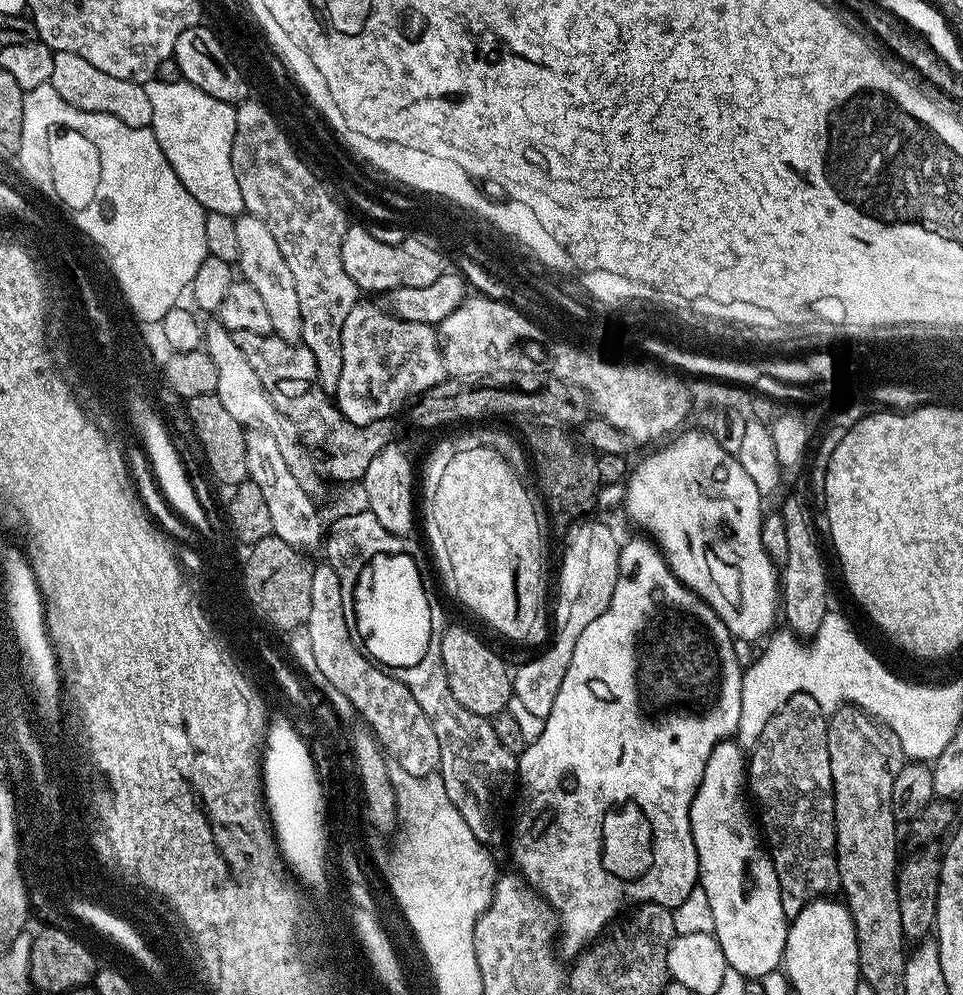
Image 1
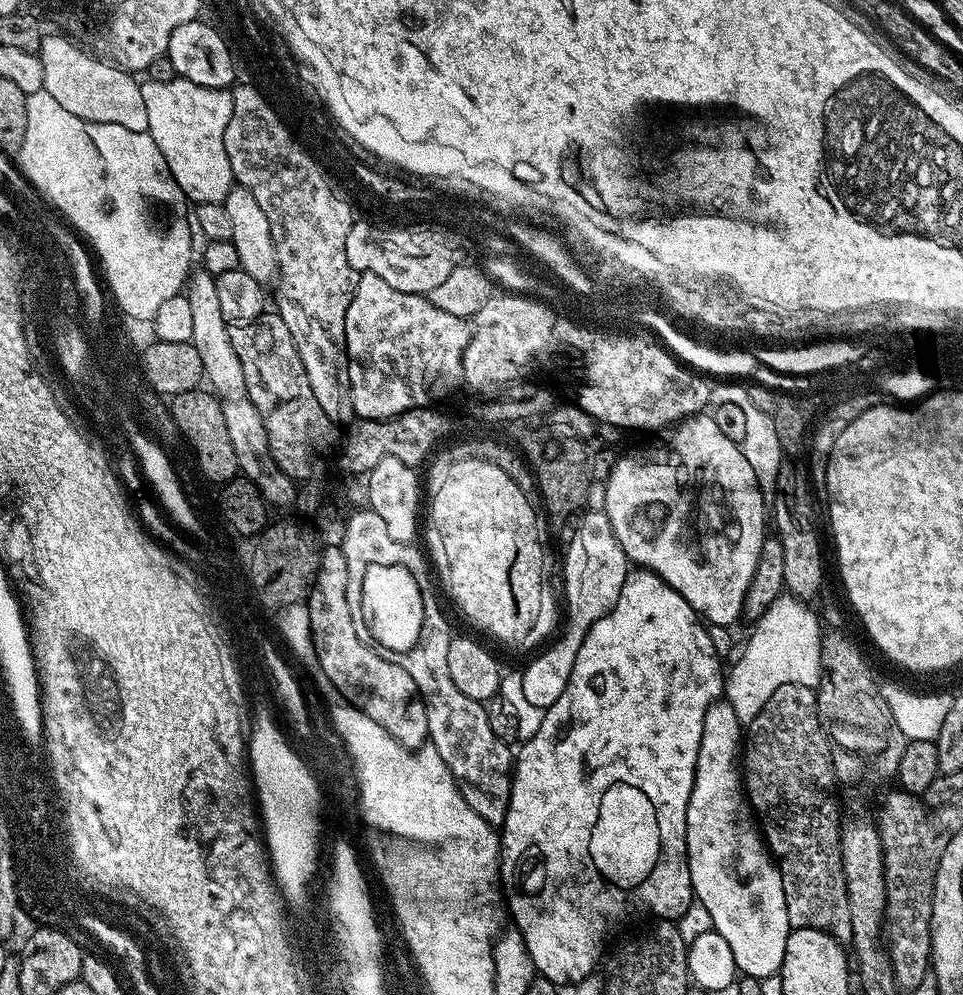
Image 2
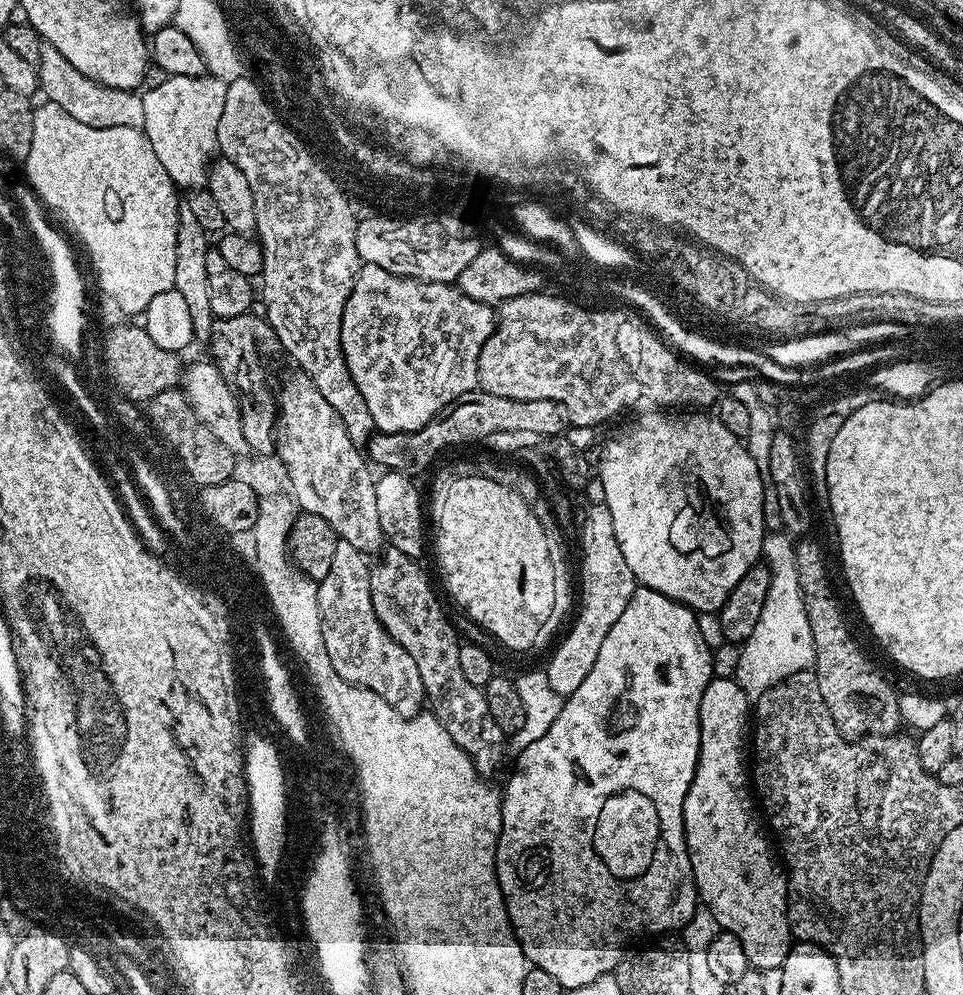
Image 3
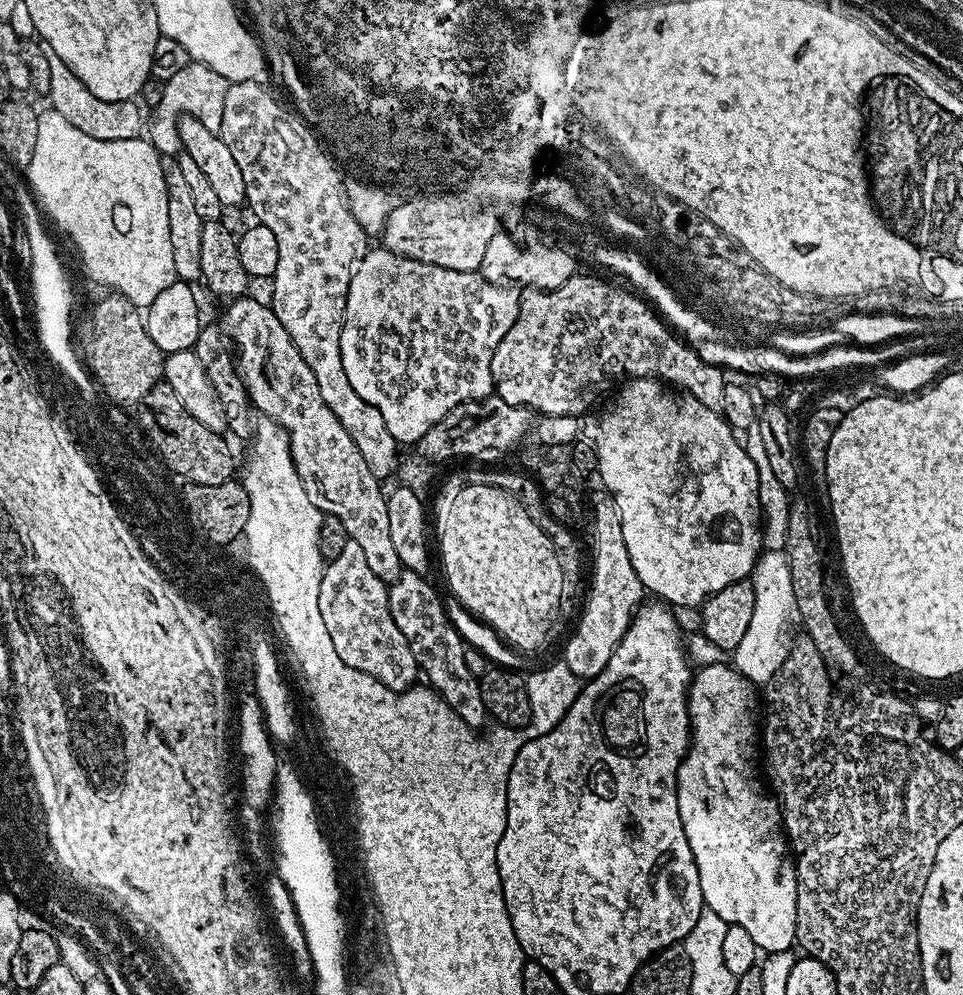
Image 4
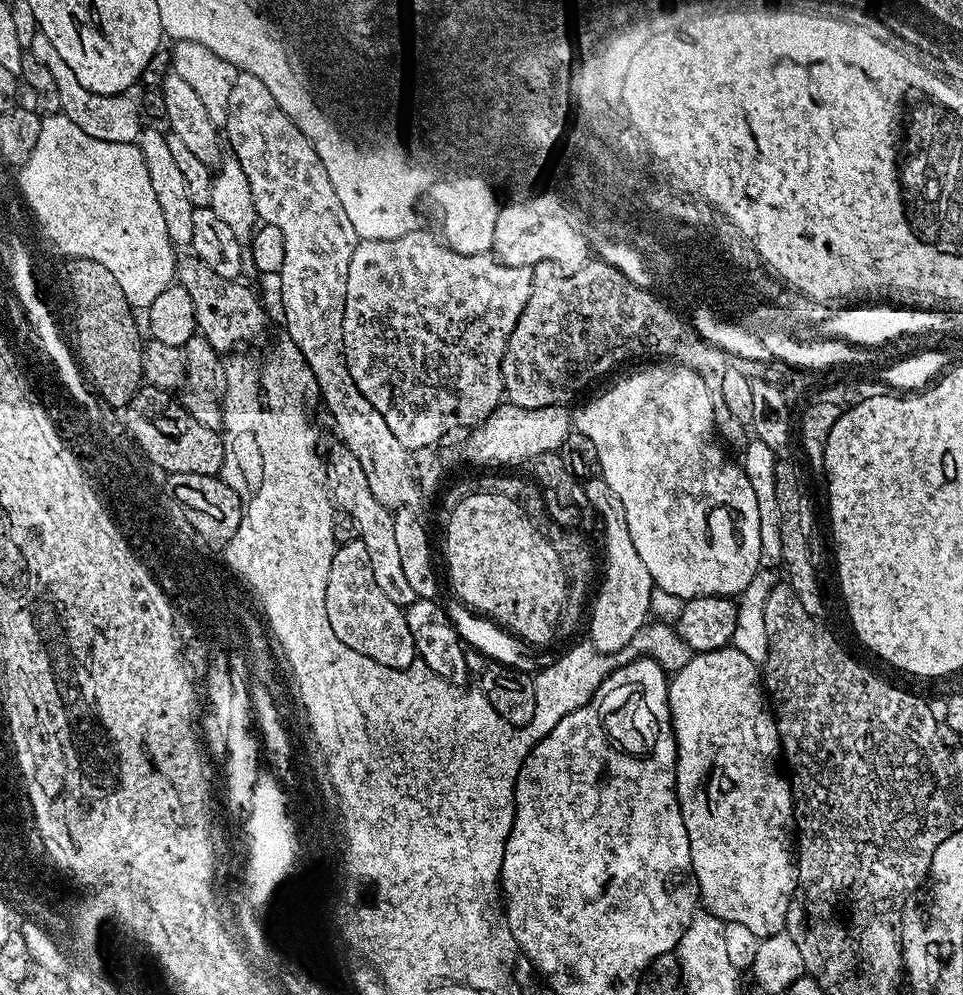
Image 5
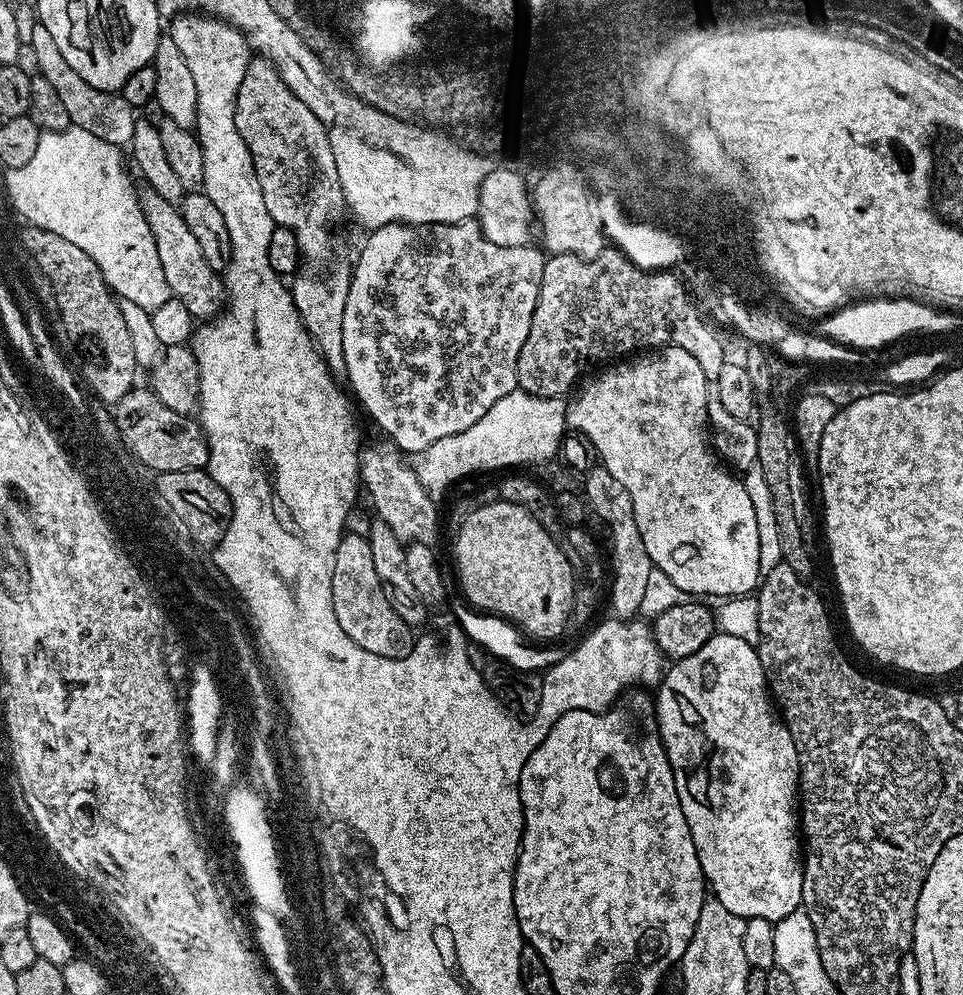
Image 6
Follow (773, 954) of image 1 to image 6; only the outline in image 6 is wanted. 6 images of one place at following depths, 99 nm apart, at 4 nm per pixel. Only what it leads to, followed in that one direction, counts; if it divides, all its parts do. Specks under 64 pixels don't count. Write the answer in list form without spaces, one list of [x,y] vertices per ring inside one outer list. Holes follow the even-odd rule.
[[[717,631],[710,637],[706,646],[686,658],[675,661],[665,671],[654,692],[654,711],[656,723],[660,729],[660,741],[668,755],[668,761],[674,774],[674,782],[678,790],[678,798],[682,806],[682,814],[686,814],[686,822],[690,826],[690,834],[694,838],[694,850],[698,854],[700,869],[707,887],[714,891],[714,898],[730,910],[730,914],[738,914],[745,921],[754,918],[766,918],[778,921],[801,907],[804,895],[804,865],[802,863],[802,840],[798,835],[798,789],[800,786],[800,759],[794,746],[794,738],[790,738],[790,730],[780,719],[774,701],[768,691],[768,680],[764,677],[762,662],[757,645],[736,638],[730,633]]]

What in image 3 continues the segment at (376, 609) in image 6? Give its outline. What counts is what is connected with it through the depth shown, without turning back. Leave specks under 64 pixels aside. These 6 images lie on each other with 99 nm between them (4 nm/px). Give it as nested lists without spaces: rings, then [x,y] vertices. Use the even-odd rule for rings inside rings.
[[[340,539],[338,550],[334,550],[330,574],[316,585],[322,642],[326,642],[330,666],[338,670],[341,678],[359,688],[374,690],[374,694],[386,698],[386,702],[394,706],[399,716],[411,718],[417,716],[426,704],[422,674],[418,662],[410,658],[408,651],[380,623],[372,605],[374,576],[370,564],[368,568],[368,560],[369,557],[350,546],[348,540]]]

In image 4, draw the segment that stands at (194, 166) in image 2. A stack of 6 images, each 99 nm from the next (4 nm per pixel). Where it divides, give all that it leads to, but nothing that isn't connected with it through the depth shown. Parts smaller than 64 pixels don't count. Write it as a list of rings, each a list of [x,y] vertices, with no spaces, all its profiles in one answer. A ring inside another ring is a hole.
[[[201,64],[193,67],[190,74],[183,72],[174,74],[174,78],[164,81],[164,84],[165,93],[151,113],[146,136],[160,151],[161,157],[172,158],[178,152],[176,124],[181,116],[198,118],[198,122],[202,122],[211,132],[219,133],[222,126],[222,109],[226,107],[226,90],[229,82],[226,78],[222,78],[222,74],[216,74],[214,70],[210,70],[210,66]]]

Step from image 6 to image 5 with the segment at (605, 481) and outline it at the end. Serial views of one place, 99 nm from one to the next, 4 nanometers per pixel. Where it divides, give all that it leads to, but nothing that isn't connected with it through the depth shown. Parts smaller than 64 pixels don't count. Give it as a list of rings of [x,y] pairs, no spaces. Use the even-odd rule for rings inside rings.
[[[603,478],[589,479],[584,484],[589,509],[600,515],[604,523],[604,560],[602,556],[602,576],[600,593],[590,604],[592,621],[588,624],[590,643],[597,652],[620,652],[645,627],[650,620],[651,594],[654,589],[650,570],[646,570],[642,558],[638,558],[638,550],[630,539],[630,526],[626,526],[626,510],[622,510],[622,502],[610,486],[606,486]]]

